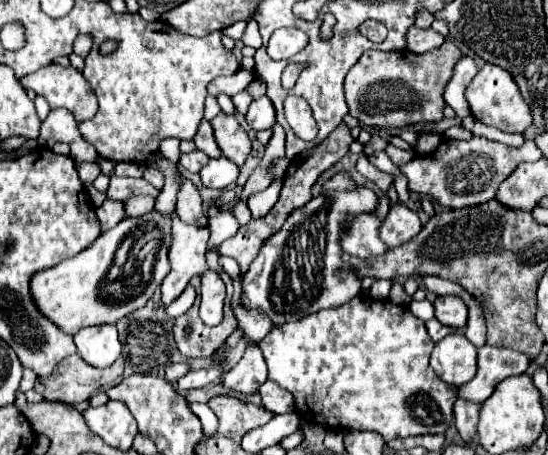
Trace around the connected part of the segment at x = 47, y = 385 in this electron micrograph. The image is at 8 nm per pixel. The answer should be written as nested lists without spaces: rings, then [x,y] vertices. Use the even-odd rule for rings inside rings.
[[[72,355],[56,365],[52,375],[40,379],[36,391],[50,401],[88,401],[92,393],[104,385],[114,383],[124,369],[124,359],[116,359],[112,367],[96,369],[88,367],[78,355]]]

